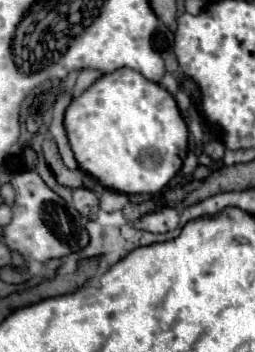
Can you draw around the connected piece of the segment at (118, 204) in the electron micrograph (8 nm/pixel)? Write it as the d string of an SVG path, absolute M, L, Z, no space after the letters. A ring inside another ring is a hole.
M106 189L104 195L100 197L100 207L104 211L120 211L126 203L128 203L128 195L112 191L112 189Z

